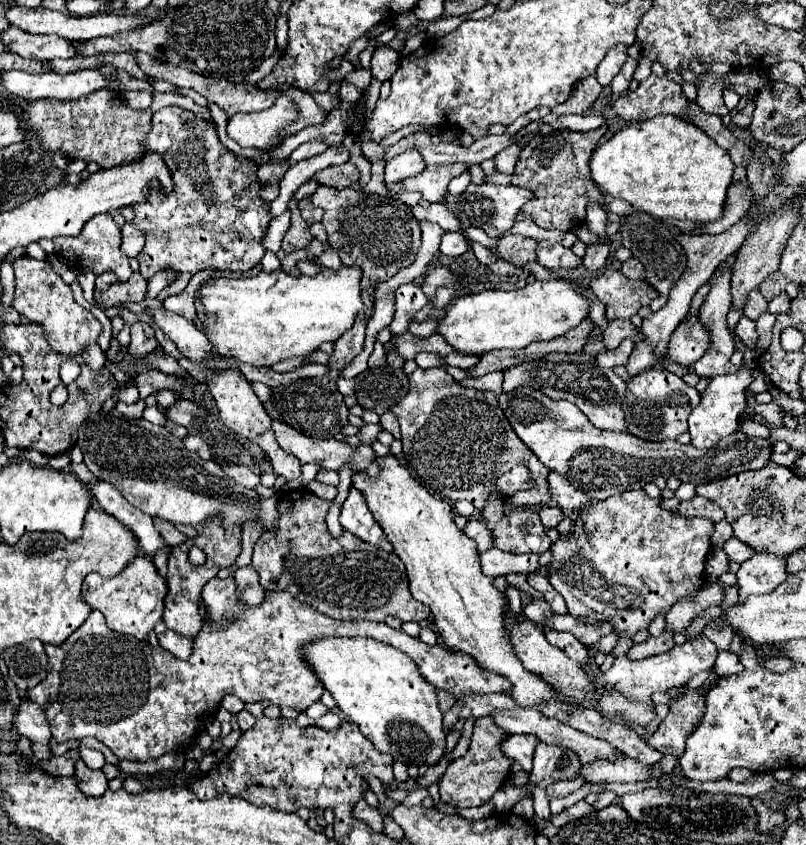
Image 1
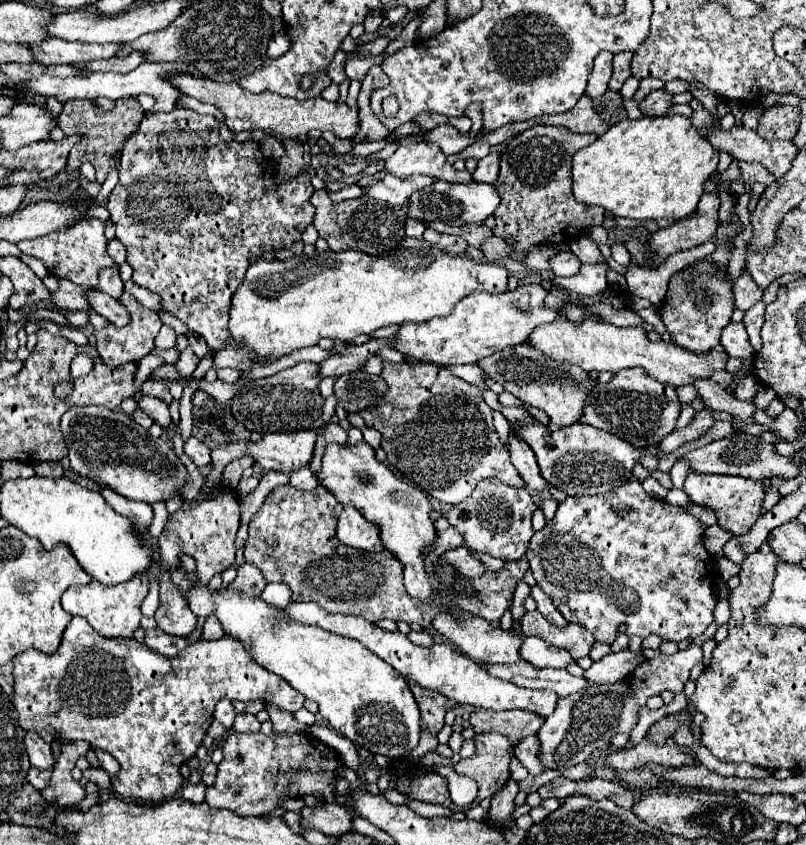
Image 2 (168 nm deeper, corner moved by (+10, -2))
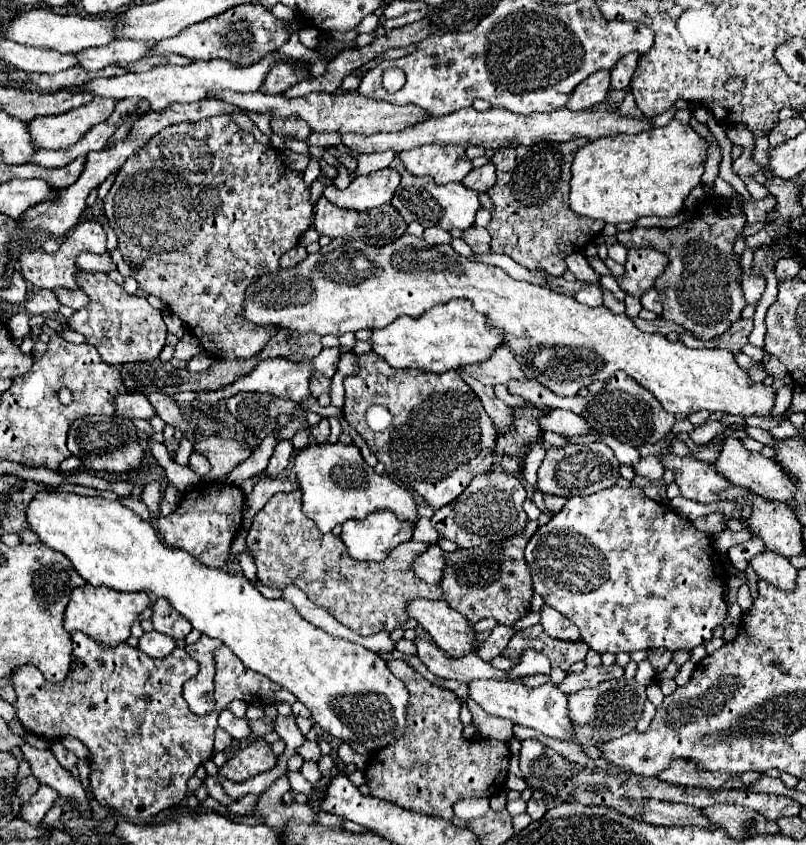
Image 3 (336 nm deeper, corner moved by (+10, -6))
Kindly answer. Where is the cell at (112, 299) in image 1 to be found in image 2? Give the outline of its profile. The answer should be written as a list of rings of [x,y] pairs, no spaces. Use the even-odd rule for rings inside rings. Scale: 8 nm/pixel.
[[[60,278],[60,290],[52,292],[52,300],[62,310],[90,310],[88,292],[86,286],[76,286],[74,282]]]

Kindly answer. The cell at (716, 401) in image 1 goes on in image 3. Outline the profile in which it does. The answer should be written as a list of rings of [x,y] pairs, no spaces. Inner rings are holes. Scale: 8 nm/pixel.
[[[646,456],[646,458],[640,458],[640,462],[634,468],[634,474],[636,476],[644,476],[648,480],[662,480],[664,466],[660,462],[662,462],[662,456]]]

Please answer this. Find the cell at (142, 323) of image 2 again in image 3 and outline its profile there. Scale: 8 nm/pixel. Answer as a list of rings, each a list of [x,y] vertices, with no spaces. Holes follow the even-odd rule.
[[[82,272],[76,278],[80,290],[88,296],[88,306],[76,310],[66,326],[74,332],[80,332],[88,344],[92,344],[102,362],[110,366],[120,366],[126,362],[140,362],[156,358],[166,344],[166,324],[162,320],[160,310],[152,308],[146,298],[130,296],[122,286],[114,284],[106,274]]]

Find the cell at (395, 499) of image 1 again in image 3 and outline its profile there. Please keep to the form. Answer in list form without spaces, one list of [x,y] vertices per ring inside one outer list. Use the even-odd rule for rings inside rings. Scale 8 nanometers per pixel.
[[[312,444],[294,454],[294,472],[298,484],[302,484],[302,510],[304,514],[316,522],[322,534],[328,534],[336,524],[344,520],[362,520],[378,510],[392,510],[400,520],[418,522],[416,502],[412,494],[394,484],[388,476],[380,476],[368,466],[360,454],[360,450],[350,444]]]

